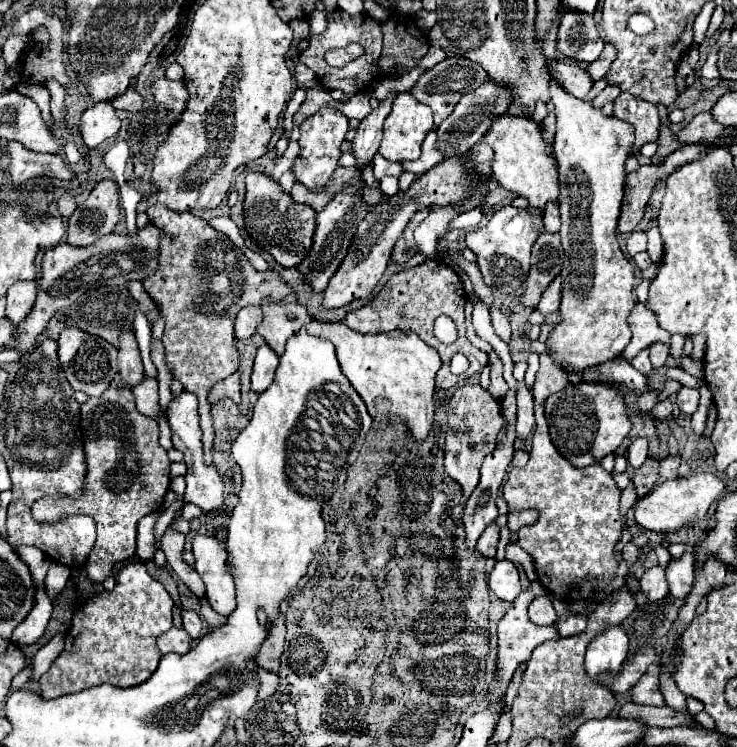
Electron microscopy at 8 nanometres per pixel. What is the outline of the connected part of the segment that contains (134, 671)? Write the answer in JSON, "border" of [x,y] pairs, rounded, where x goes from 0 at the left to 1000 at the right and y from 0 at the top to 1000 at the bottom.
{"border":[[[195,752],[168,758],[152,793],[122,801],[103,819],[90,849],[87,873],[54,908],[54,929],[68,937],[136,916],[176,921],[198,913],[220,881],[212,854],[233,841],[233,811],[231,795],[217,779],[204,774]]]}

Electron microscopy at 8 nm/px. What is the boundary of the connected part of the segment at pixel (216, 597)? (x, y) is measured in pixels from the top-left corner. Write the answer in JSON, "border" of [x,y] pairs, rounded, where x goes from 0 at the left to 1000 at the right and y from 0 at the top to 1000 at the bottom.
{"border":[[[266,715],[261,728],[266,766],[277,776],[282,809],[301,825],[315,822],[315,817],[320,817],[320,784],[315,768],[309,768],[307,736],[301,736],[290,718]]]}

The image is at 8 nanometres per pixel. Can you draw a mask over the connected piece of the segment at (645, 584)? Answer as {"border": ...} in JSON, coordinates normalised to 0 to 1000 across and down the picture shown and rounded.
{"border":[[[885,758],[879,768],[871,771],[868,782],[871,782],[871,795],[882,809],[898,806],[909,793],[906,776],[904,776],[904,760],[896,760],[896,758]]]}

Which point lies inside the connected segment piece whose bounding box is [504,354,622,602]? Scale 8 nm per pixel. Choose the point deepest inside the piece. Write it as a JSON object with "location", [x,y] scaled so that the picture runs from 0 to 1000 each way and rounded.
{"location":[786,700]}

